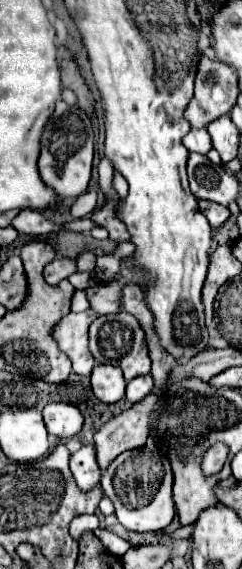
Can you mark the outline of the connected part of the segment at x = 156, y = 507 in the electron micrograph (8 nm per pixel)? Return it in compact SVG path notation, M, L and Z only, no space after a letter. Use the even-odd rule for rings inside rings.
M149 447L133 449L121 453L109 467L107 473L101 477L101 487L105 495L115 505L115 515L119 523L137 533L149 533L149 531L163 531L173 521L173 497L171 497L171 485L173 485L173 473L169 467L169 461L157 451Z

